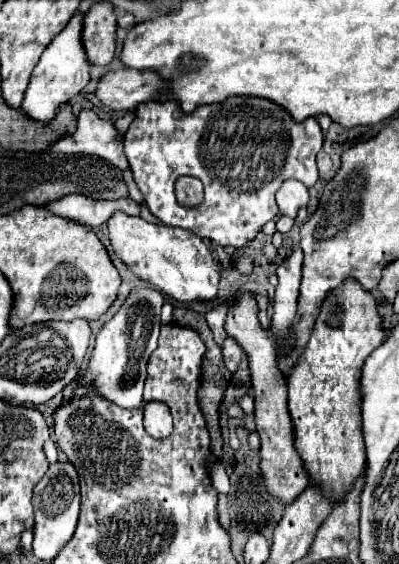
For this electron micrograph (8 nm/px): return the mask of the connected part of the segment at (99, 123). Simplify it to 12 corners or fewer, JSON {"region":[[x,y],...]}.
{"region":[[82,111],[74,135],[56,153],[98,155],[130,171],[122,135],[94,111]]}

